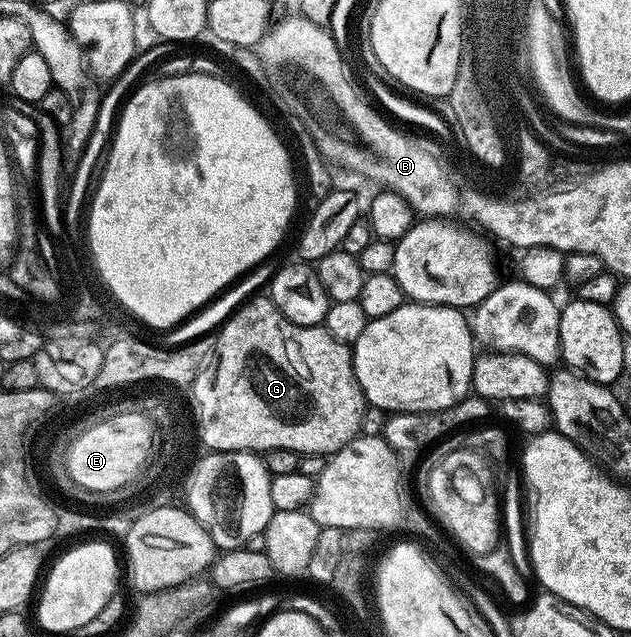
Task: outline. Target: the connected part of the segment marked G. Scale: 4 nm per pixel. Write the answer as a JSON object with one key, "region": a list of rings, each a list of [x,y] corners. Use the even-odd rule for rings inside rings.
{"region":[[[252,296],[234,314],[230,315],[218,327],[218,330],[219,334],[214,335],[214,353],[211,354],[209,361],[200,367],[196,377],[192,379],[189,403],[189,410],[193,415],[198,441],[200,443],[203,441],[207,445],[206,449],[208,451],[246,450],[248,452],[264,452],[263,450],[292,450],[295,456],[330,456],[345,444],[349,444],[354,438],[360,437],[363,429],[365,399],[363,390],[359,387],[359,381],[355,375],[353,350],[348,343],[334,338],[328,332],[326,325],[302,326],[301,324],[293,324],[279,311],[277,304],[273,304],[270,296]]]}

